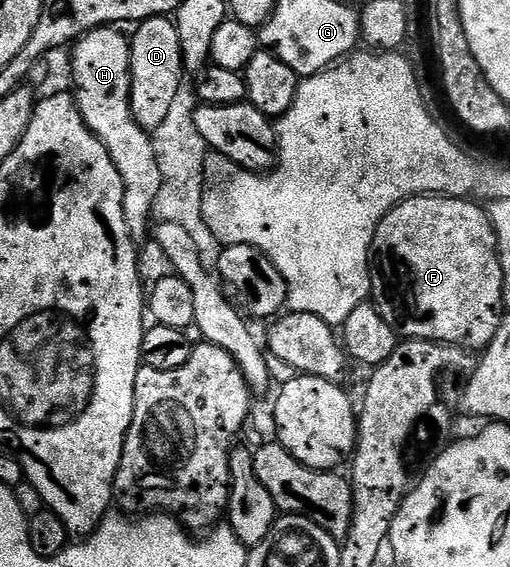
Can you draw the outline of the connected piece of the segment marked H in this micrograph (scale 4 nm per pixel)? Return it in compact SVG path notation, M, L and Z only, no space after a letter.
M98 28L82 34L73 50L73 86L77 107L87 128L107 148L119 176L123 180L123 216L127 220L129 235L135 244L148 239L153 205L159 196L159 160L155 160L155 148L150 131L135 120L129 93L129 43L117 28Z

